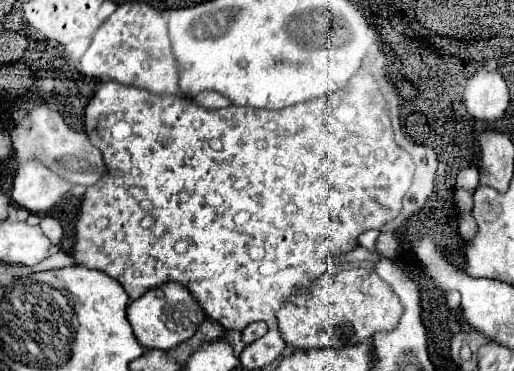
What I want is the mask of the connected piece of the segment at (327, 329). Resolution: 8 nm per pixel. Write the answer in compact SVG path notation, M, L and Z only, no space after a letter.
M354 267L336 273L326 273L310 291L294 293L290 301L276 313L280 335L294 349L350 347L370 341L376 333L394 329L402 305L390 285L376 275L374 269Z

